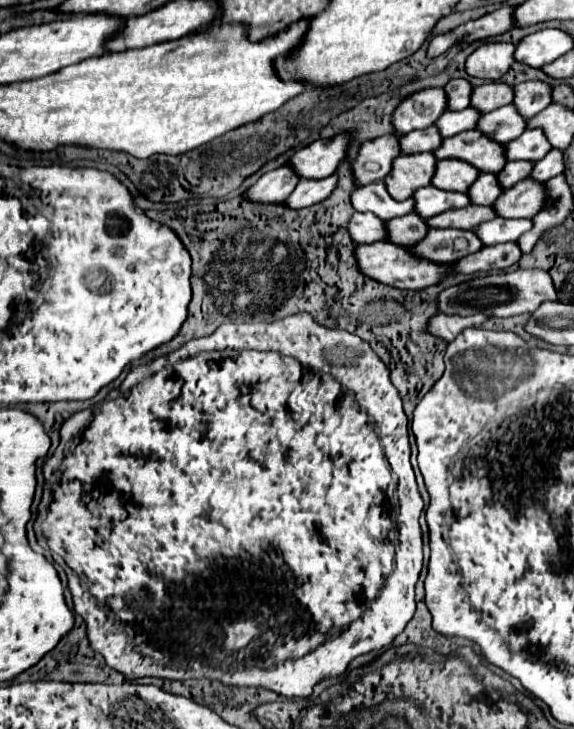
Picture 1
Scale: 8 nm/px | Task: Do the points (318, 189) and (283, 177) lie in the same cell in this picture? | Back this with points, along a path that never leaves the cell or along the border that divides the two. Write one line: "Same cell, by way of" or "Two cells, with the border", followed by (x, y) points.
Two cells, with the border (283, 203), (284, 200), (286, 200), (287, 195), (290, 195), (294, 191), (294, 188), (298, 185), (299, 179)

